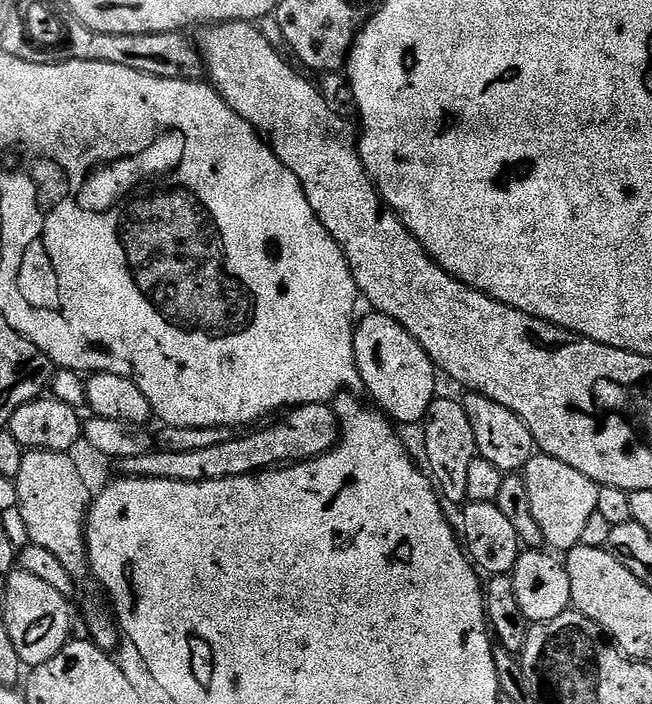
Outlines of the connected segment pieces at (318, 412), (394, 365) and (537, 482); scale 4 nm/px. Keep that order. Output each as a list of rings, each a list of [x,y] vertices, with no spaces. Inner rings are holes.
[[[299,404],[281,415],[277,424],[269,428],[257,427],[249,436],[237,434],[232,441],[202,450],[170,450],[157,447],[138,458],[119,461],[123,475],[138,480],[169,480],[170,482],[210,482],[229,480],[235,476],[251,476],[277,466],[288,466],[301,460],[314,460],[336,447],[340,439],[340,420],[335,407],[326,404]],[[284,416],[284,417],[283,417]],[[260,428],[260,429],[259,429]]]
[[[375,310],[369,313],[369,316],[359,317],[352,333],[361,385],[365,389],[368,387],[369,394],[376,399],[375,407],[389,420],[397,425],[419,425],[427,416],[432,401],[437,399],[438,369],[420,343],[402,325],[394,322],[394,318]]]
[[[543,454],[533,455],[531,472],[528,489],[530,510],[534,510],[534,522],[542,526],[544,544],[549,549],[567,554],[571,548],[579,546],[586,521],[590,514],[596,512],[600,488],[590,478],[586,478],[586,474],[574,470],[574,466]]]

